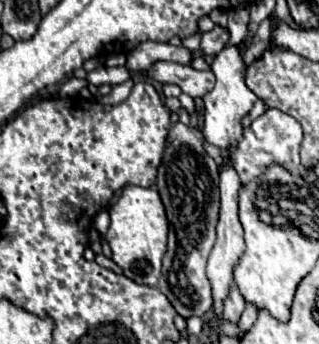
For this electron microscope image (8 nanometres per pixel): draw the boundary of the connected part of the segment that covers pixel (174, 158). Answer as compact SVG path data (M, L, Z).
M175 122L169 130L165 152L163 152L163 162L159 166L159 176L157 176L157 190L161 194L161 200L167 208L167 218L169 218L169 244L167 244L167 254L163 258L163 270L157 288L169 298L177 314L181 314L185 320L191 316L205 316L211 306L213 306L213 296L211 296L211 282L207 278L207 258L215 242L215 224L219 218L219 168L215 160L207 154L205 150L205 140L203 134L185 126L183 122Z

